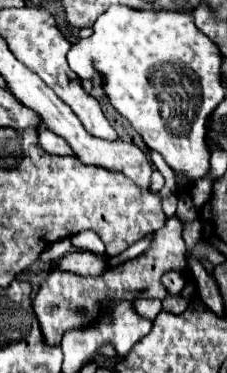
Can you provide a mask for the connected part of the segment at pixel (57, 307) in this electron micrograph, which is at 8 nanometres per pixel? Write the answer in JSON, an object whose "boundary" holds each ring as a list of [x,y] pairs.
{"boundary":[[[177,217],[165,221],[165,225],[155,233],[155,239],[147,251],[139,257],[125,261],[119,269],[103,277],[75,277],[73,273],[51,273],[41,285],[33,299],[33,311],[37,315],[41,333],[47,345],[59,345],[61,337],[69,329],[83,329],[97,323],[107,315],[107,301],[134,301],[140,298],[163,300],[168,295],[161,283],[162,275],[170,270],[183,271],[186,266],[186,245],[183,241],[183,223]]]}

